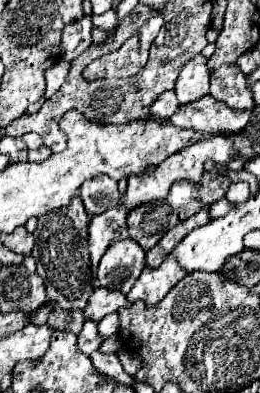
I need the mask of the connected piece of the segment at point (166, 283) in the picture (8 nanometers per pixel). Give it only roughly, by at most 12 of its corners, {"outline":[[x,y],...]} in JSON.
{"outline":[[172,257],[144,269],[126,297],[160,303],[184,275]]}

